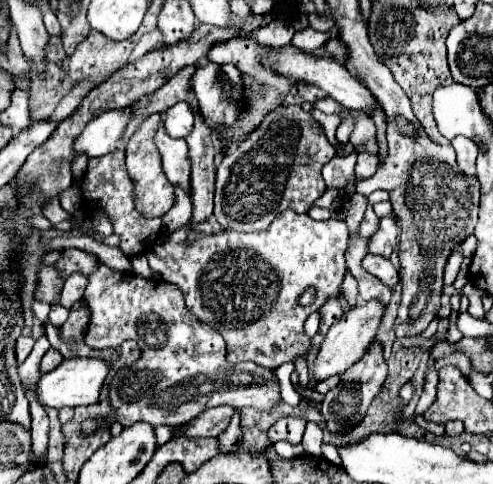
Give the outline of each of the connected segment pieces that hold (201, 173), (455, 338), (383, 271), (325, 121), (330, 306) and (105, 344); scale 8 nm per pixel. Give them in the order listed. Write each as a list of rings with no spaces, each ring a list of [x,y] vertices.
[[[196,116],[194,130],[186,136],[190,148],[190,188],[192,188],[192,224],[206,222],[214,208],[214,176],[216,176],[216,154],[218,140],[204,128],[204,120]]]
[[[452,312],[449,318],[449,331],[447,334],[446,341],[449,342],[450,344],[457,343],[463,337],[463,335],[460,334],[456,326],[458,313],[459,312]]]
[[[366,254],[362,260],[362,268],[370,274],[374,274],[376,278],[380,278],[384,284],[388,284],[390,288],[396,286],[398,282],[398,270],[392,266],[390,260],[376,256],[376,254]]]
[[[312,109],[311,114],[317,121],[320,122],[329,142],[334,146],[336,154],[338,156],[344,157],[345,156],[344,151],[342,150],[342,148],[340,148],[340,144],[336,139],[336,130],[340,125],[339,116],[335,114],[327,115],[316,109]]]
[[[332,298],[332,300],[328,300],[318,312],[320,312],[320,318],[322,318],[318,332],[320,332],[322,336],[326,336],[324,332],[328,332],[328,328],[330,328],[336,320],[340,320],[340,316],[342,316],[344,310],[342,310],[340,300],[338,300],[338,298]]]
[[[66,248],[62,258],[56,262],[56,268],[60,268],[64,276],[72,272],[84,272],[90,276],[90,282],[84,292],[84,302],[90,308],[90,326],[84,336],[84,342],[88,346],[104,349],[118,346],[124,340],[136,340],[142,350],[142,358],[132,368],[122,368],[118,372],[118,380],[110,382],[110,400],[112,404],[116,404],[116,420],[120,420],[124,426],[132,426],[138,420],[148,420],[152,426],[180,426],[190,422],[204,410],[220,404],[230,404],[238,410],[252,406],[256,410],[270,412],[282,402],[276,372],[258,366],[256,362],[230,364],[226,358],[224,338],[208,324],[196,320],[192,312],[188,312],[182,292],[174,284],[168,284],[164,280],[146,280],[136,274],[122,274],[110,270],[108,266],[98,264],[98,258],[94,254],[88,254],[78,248]]]

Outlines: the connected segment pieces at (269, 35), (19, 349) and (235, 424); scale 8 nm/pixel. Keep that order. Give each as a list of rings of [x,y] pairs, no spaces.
[[[276,18],[270,24],[258,28],[254,38],[264,46],[284,46],[284,44],[290,44],[292,36],[294,36],[294,28],[288,26],[284,20]]]
[[[20,336],[20,340],[16,340],[16,360],[18,360],[18,364],[22,364],[28,358],[28,354],[32,352],[32,346],[34,346],[34,338]]]
[[[238,414],[232,418],[232,424],[218,436],[218,440],[220,440],[222,452],[238,450],[238,440],[240,440],[240,416]]]

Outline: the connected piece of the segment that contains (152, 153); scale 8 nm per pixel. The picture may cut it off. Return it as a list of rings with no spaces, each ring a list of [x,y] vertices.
[[[160,113],[151,114],[145,122],[143,122],[130,138],[128,148],[126,148],[126,168],[128,174],[134,180],[134,202],[136,208],[146,216],[146,218],[154,218],[154,216],[164,216],[170,206],[174,204],[174,186],[168,184],[168,178],[162,172],[162,160],[160,160],[160,152],[154,144],[153,132],[158,129]]]

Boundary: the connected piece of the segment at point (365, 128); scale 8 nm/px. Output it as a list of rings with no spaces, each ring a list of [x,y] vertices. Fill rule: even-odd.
[[[354,114],[356,120],[356,128],[352,132],[350,142],[356,148],[356,154],[368,152],[372,156],[378,156],[378,144],[376,144],[376,126],[372,122],[370,116],[358,116]]]

